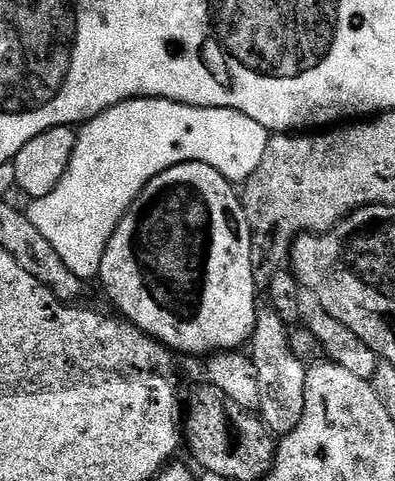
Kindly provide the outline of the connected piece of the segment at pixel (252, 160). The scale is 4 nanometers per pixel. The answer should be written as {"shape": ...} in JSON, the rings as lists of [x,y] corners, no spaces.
{"shape":[[[136,97],[133,101],[124,101],[98,117],[92,117],[77,129],[77,146],[71,155],[69,170],[59,179],[59,187],[51,195],[33,199],[28,211],[31,223],[43,231],[47,243],[59,251],[59,259],[75,271],[82,279],[96,278],[101,272],[103,255],[111,235],[123,215],[135,203],[135,199],[145,190],[147,183],[163,171],[179,163],[198,161],[207,163],[234,183],[243,183],[259,163],[263,163],[263,151],[267,151],[270,130],[264,129],[255,119],[247,119],[234,109],[219,107],[195,107],[178,101],[168,101],[162,97]]]}

